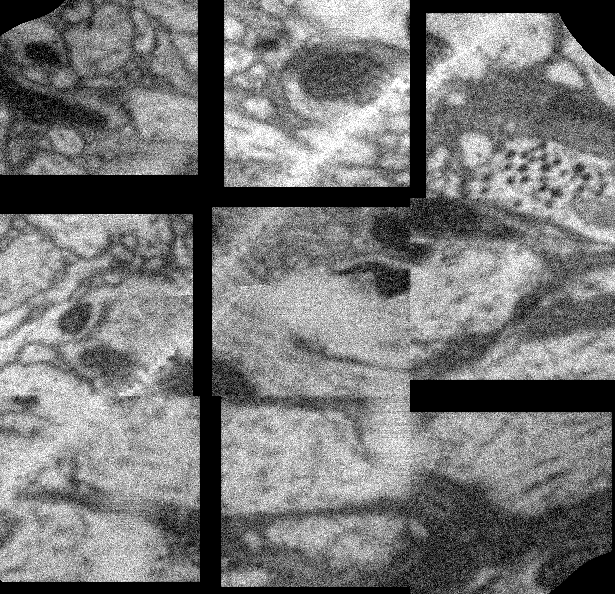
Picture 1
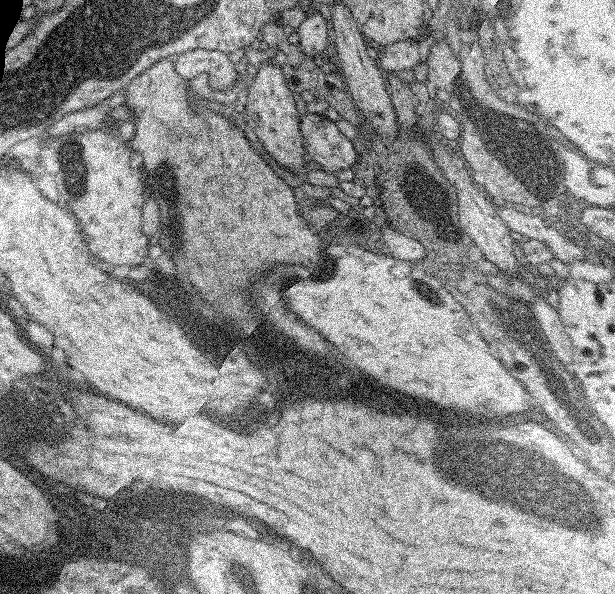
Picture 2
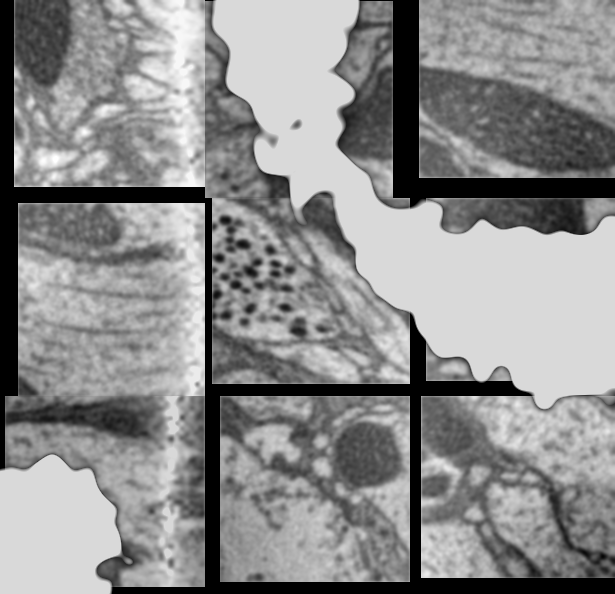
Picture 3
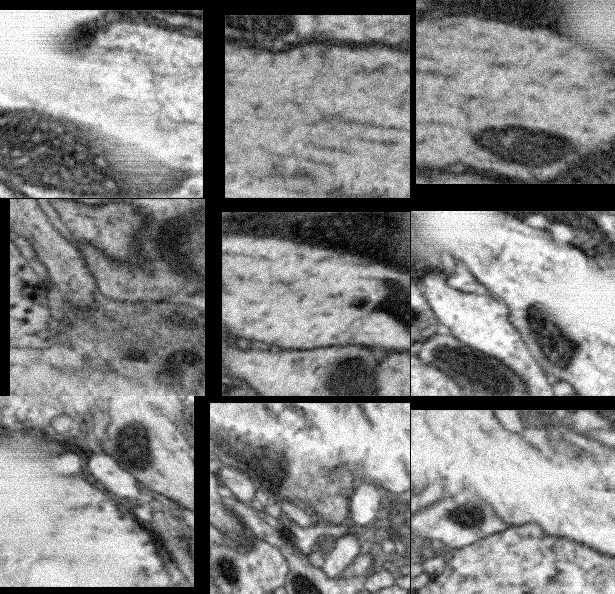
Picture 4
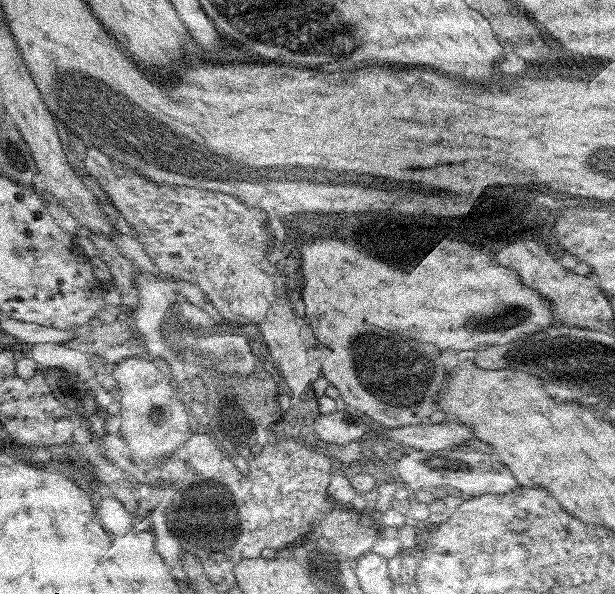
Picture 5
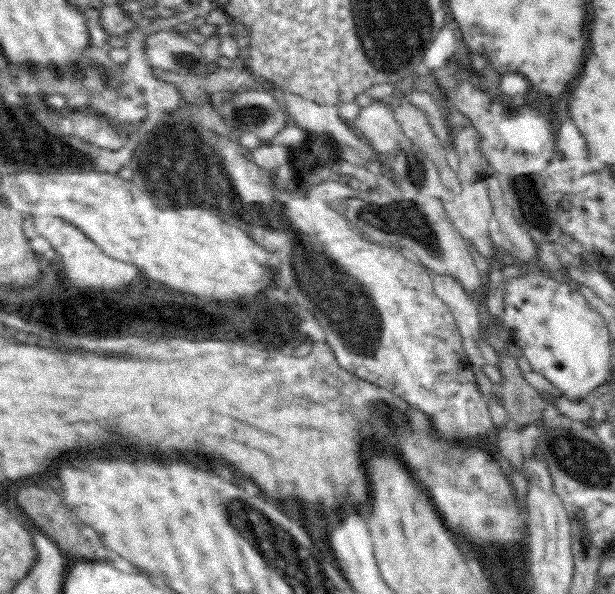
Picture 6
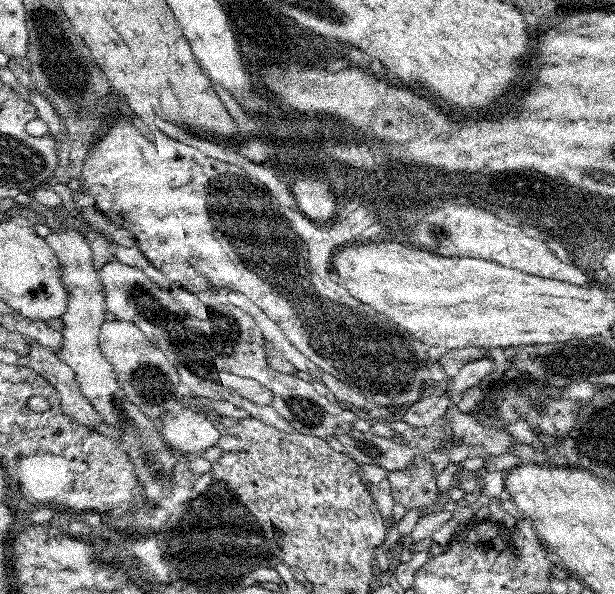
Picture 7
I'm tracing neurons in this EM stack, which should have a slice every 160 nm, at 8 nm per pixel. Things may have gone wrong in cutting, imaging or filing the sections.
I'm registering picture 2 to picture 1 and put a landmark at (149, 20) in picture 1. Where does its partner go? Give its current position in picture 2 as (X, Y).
(421, 34)

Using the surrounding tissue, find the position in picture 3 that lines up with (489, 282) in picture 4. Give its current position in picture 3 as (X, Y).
(545, 460)

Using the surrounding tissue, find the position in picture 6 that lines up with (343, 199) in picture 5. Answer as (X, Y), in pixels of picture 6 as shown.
(256, 355)

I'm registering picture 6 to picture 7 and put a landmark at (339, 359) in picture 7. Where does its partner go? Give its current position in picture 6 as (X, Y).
(220, 180)

